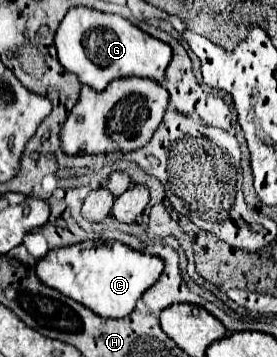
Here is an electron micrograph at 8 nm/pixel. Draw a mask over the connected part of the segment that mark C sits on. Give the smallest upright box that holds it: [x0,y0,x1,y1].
[36,241,164,317]

